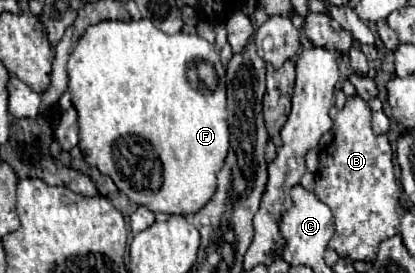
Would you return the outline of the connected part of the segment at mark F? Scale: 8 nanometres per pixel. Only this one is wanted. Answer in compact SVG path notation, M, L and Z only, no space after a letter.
M148 19L102 21L88 27L74 47L68 77L86 161L112 177L130 201L154 213L194 215L212 199L216 175L230 149L230 129L226 121L226 69L206 39L182 31L166 35Z

